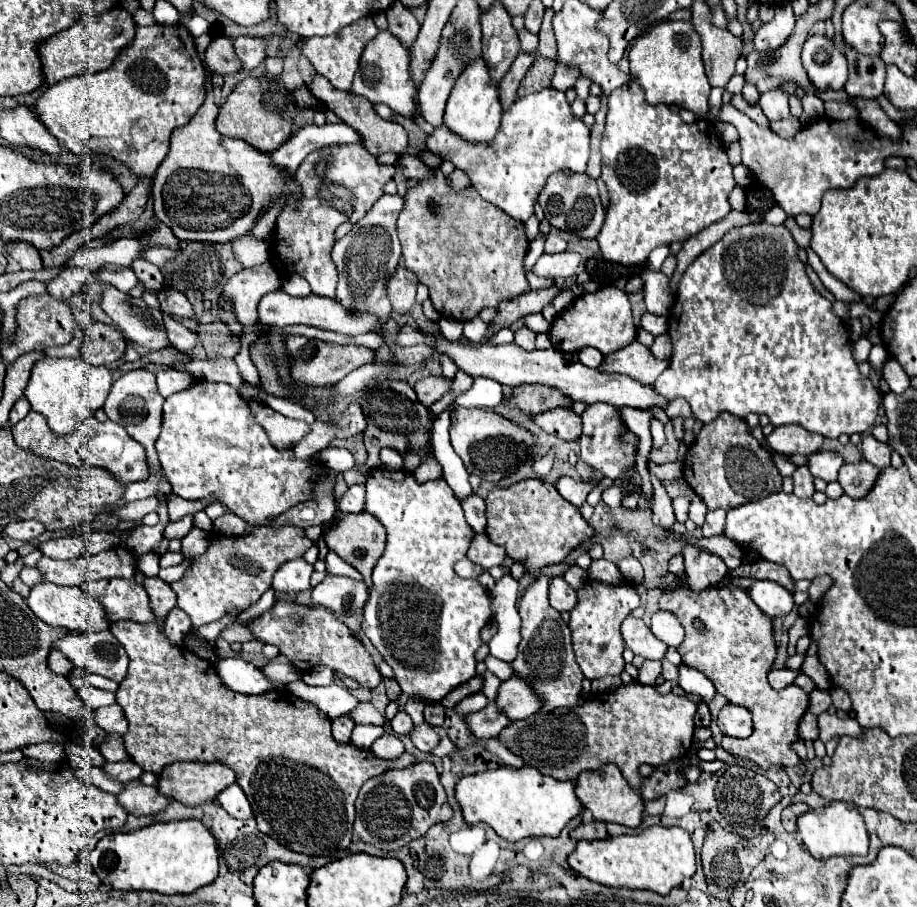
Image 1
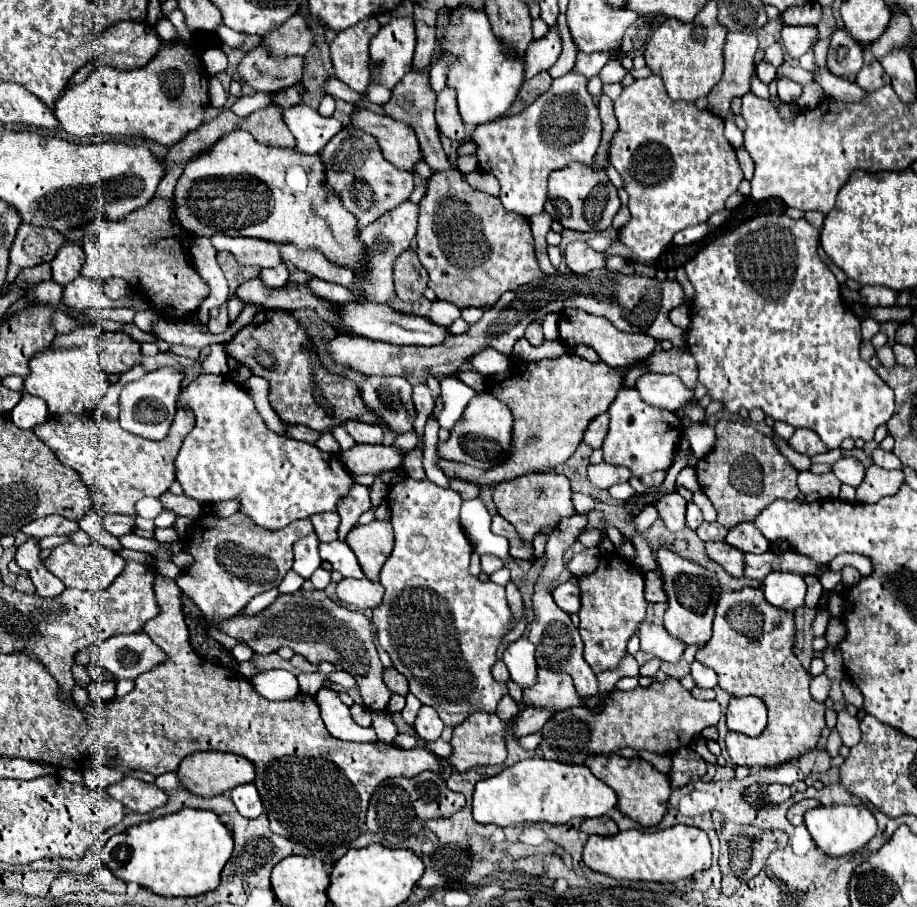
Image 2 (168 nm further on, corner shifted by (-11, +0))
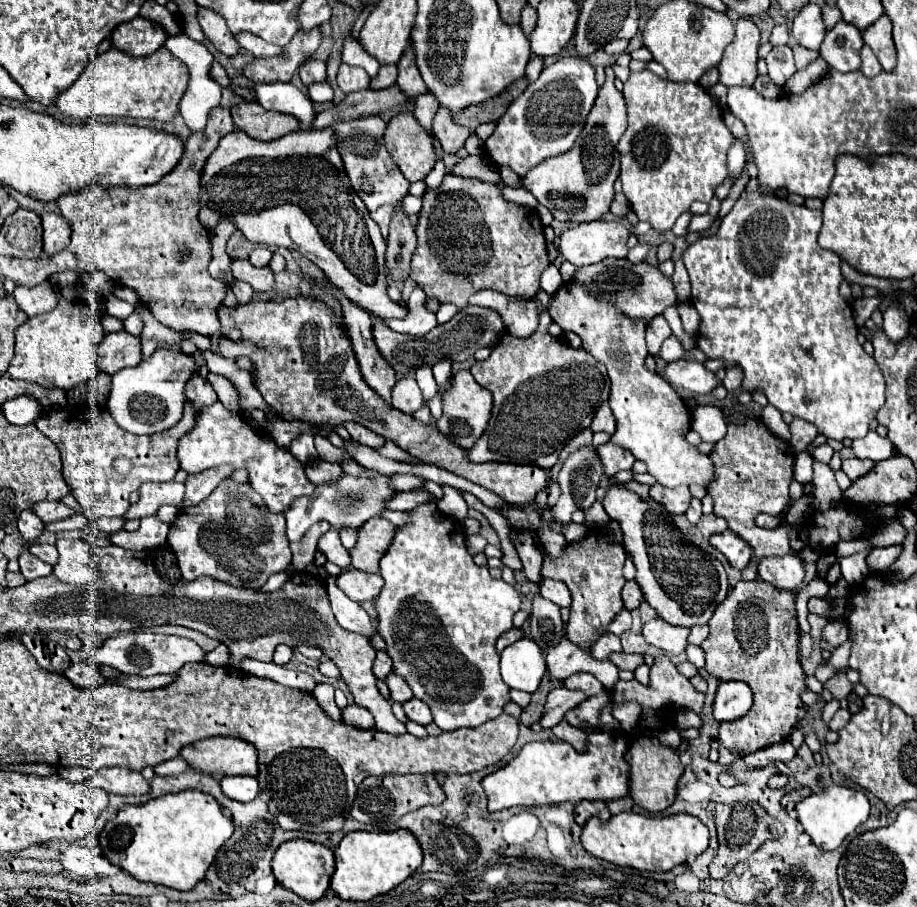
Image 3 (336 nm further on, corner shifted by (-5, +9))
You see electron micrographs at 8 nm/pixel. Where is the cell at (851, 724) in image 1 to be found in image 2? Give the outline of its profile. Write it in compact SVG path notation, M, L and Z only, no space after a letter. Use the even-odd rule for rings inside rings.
M839 711L839 717L837 717L837 731L843 739L843 745L847 747L853 747L859 743L861 739L861 731L859 731L859 721L857 717L849 715L847 711Z

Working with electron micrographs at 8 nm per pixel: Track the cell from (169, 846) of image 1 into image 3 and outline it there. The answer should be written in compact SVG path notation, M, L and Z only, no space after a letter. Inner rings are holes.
M185 790L153 798L141 806L123 806L99 834L99 846L107 860L141 882L153 882L175 890L191 890L201 882L215 860L217 850L233 834L233 822L223 816L211 794Z

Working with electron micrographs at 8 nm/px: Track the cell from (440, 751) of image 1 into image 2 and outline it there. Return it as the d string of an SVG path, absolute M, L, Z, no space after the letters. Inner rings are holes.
M437 739L437 741L431 741L431 743L425 743L425 747L435 753L437 757L449 757L451 755L451 745L445 743L443 739Z

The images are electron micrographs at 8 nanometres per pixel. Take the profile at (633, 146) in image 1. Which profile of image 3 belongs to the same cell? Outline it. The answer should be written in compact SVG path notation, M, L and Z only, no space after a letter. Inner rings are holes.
M649 70L631 72L623 88L629 126L619 140L619 160L621 160L621 182L623 194L627 196L631 210L641 222L649 222L651 228L659 234L665 234L673 228L677 216L689 210L693 202L709 202L715 194L715 188L727 178L727 150L733 144L733 134L723 122L719 104L705 92L703 86L693 82L671 82L655 76Z

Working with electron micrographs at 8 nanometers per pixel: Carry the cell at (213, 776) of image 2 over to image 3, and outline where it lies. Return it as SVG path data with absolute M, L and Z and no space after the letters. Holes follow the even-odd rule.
M215 736L185 746L179 756L197 772L221 774L221 776L255 776L257 774L257 750L253 744Z

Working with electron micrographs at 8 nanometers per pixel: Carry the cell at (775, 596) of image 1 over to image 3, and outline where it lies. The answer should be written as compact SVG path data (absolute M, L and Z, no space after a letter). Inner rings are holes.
M793 554L773 558L769 556L759 560L759 578L779 590L793 592L801 584L803 576L805 576L803 562Z

